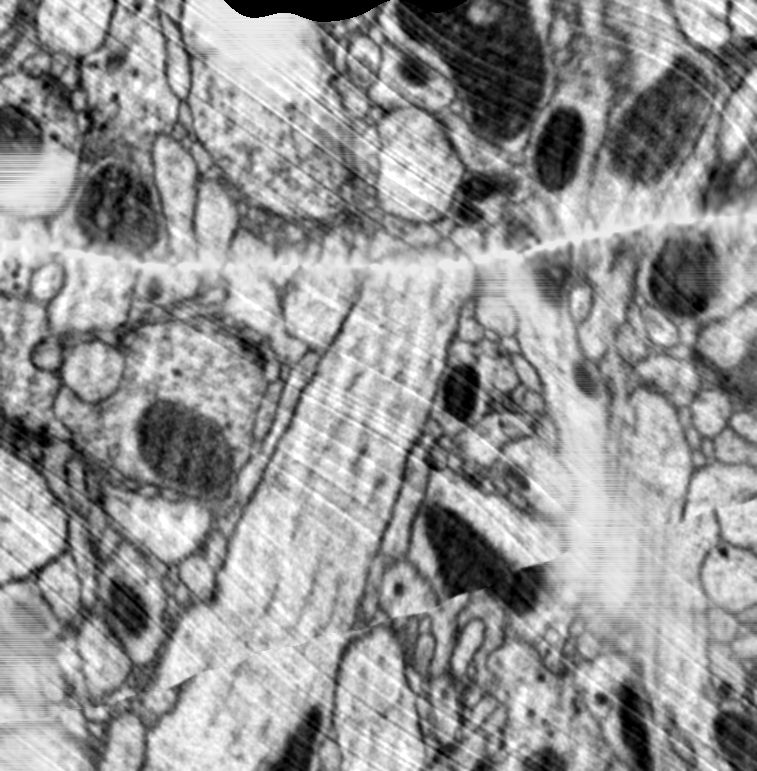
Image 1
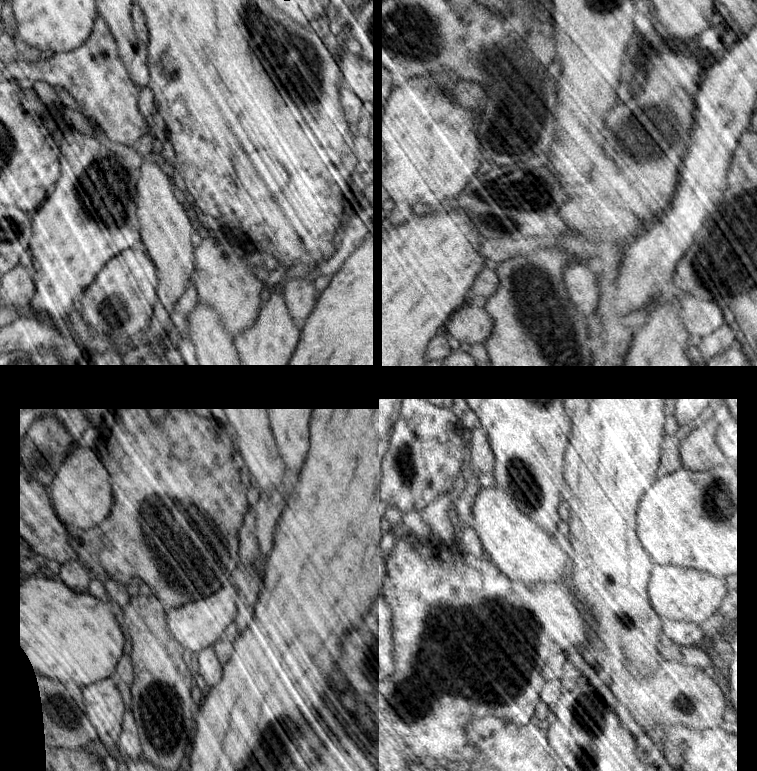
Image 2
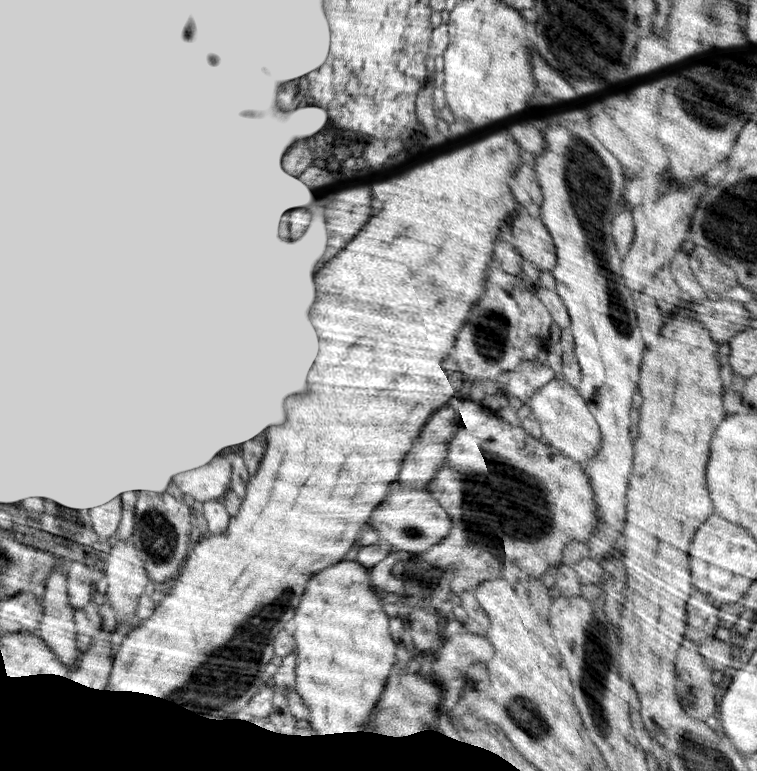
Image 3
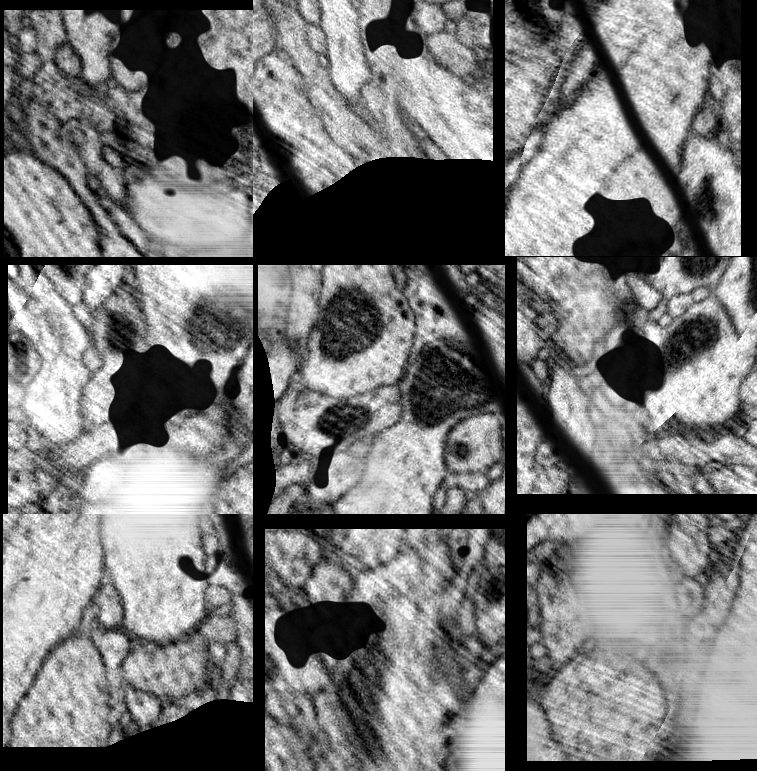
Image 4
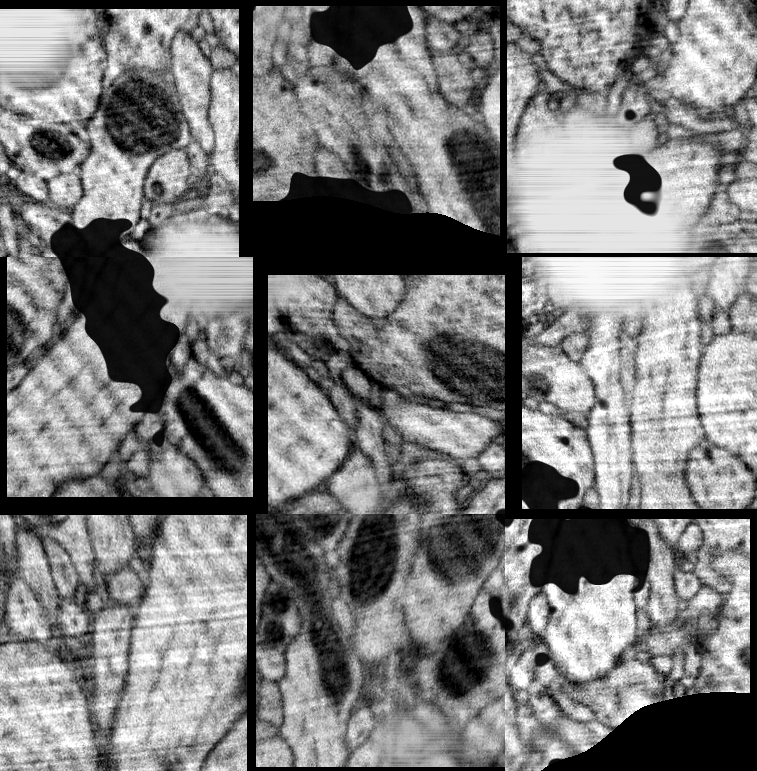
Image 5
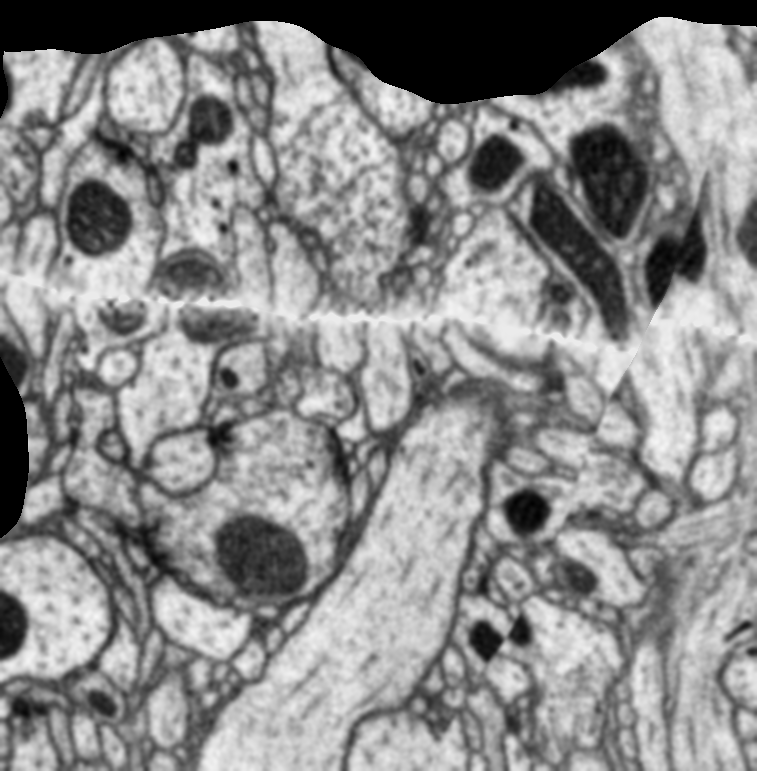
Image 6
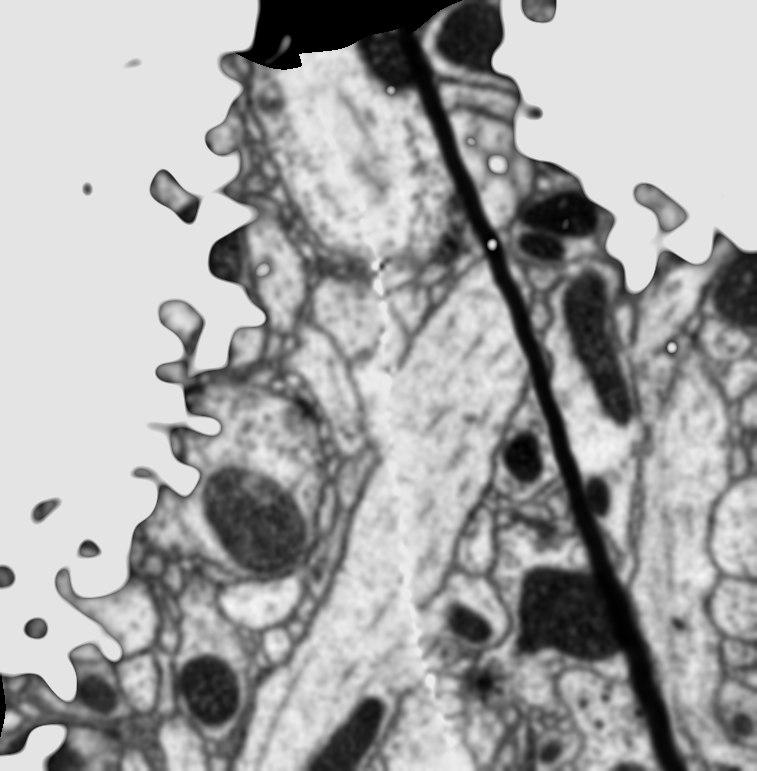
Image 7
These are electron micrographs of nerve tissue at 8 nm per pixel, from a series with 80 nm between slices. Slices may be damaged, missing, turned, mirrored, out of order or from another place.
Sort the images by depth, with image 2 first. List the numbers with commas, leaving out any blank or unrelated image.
2, 7, 3, 1, 5, 6, 4

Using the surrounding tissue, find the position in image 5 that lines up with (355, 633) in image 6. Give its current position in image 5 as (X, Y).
(67, 394)

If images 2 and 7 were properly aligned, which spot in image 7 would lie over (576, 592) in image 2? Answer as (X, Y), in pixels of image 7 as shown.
(633, 594)

